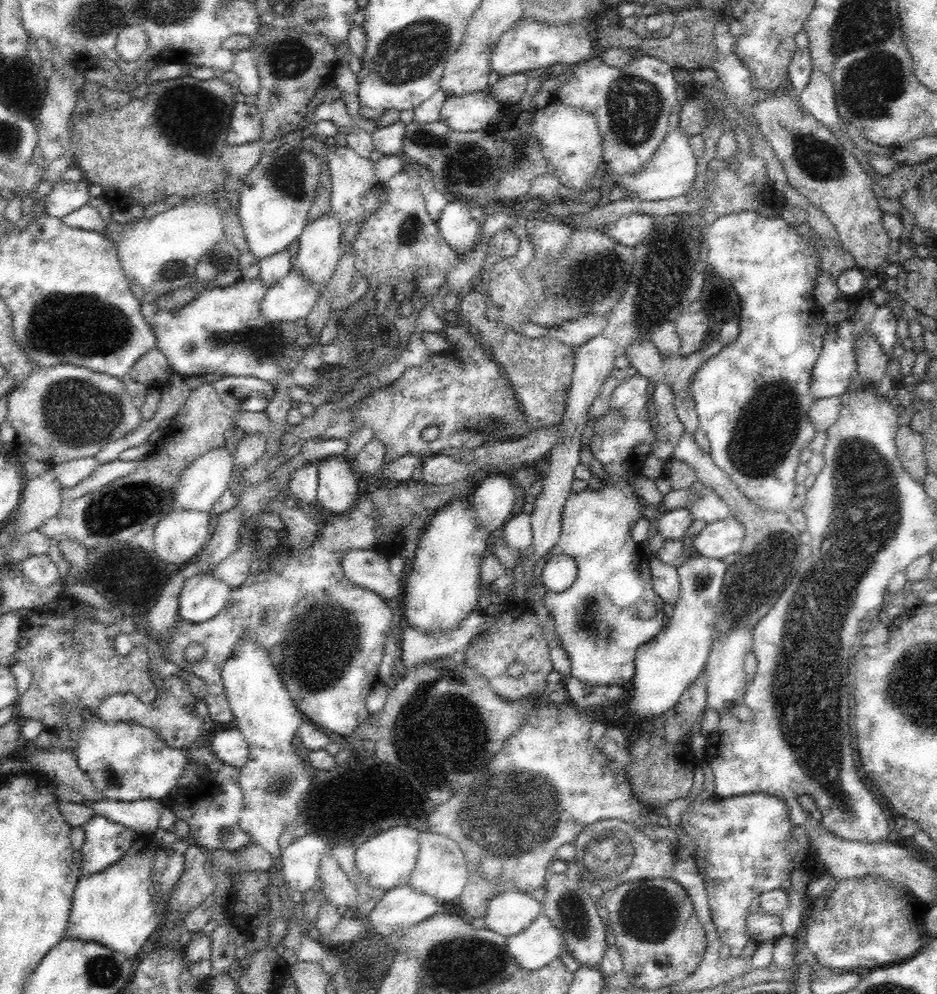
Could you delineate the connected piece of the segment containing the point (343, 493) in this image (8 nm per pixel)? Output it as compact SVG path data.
M346 455L330 456L330 458L324 458L317 464L319 484L316 506L318 508L326 508L336 515L346 513L356 504L359 497L357 490L359 478L352 467L353 465Z

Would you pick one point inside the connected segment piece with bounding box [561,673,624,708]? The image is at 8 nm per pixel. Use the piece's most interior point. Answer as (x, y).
(586, 695)

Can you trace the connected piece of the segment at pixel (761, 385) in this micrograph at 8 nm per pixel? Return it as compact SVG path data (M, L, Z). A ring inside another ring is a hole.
M746 210L744 212L732 213L726 216L721 216L714 224L710 224L704 232L704 240L708 242L708 264L710 268L722 276L734 282L736 293L740 296L740 305L742 308L739 311L739 327L740 332L737 339L730 344L727 344L719 353L711 356L708 360L695 372L691 382L691 397L695 403L695 409L698 413L699 428L703 430L706 438L710 442L710 456L712 460L722 469L728 476L732 477L732 481L736 482L738 489L748 497L748 501L758 505L766 511L782 511L788 510L791 507L792 498L795 492L796 467L799 465L800 452L809 446L810 441L816 434L816 429L812 425L812 421L808 419L808 410L810 404L815 398L810 393L810 376L812 368L820 352L822 350L824 339L823 336L827 333L825 323L822 323L822 309L818 309L814 300L814 288L820 270L820 257L818 251L812 247L812 243L806 239L806 236L801 235L796 231L795 226L782 219L780 215L769 218L760 216L754 210Z

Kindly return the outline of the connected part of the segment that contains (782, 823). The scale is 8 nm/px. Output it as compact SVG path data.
M715 792L710 796L702 793L692 802L688 802L686 810L680 816L680 823L685 833L694 840L695 849L691 856L702 875L712 922L716 925L718 937L723 946L730 951L730 959L738 963L743 955L742 950L749 940L746 916L748 916L748 907L752 899L774 889L787 891L793 889L790 884L790 875L795 868L787 850L789 842L794 841L790 834L794 826L790 822L787 802L785 799L765 795L762 792L751 792L728 798L722 798Z

